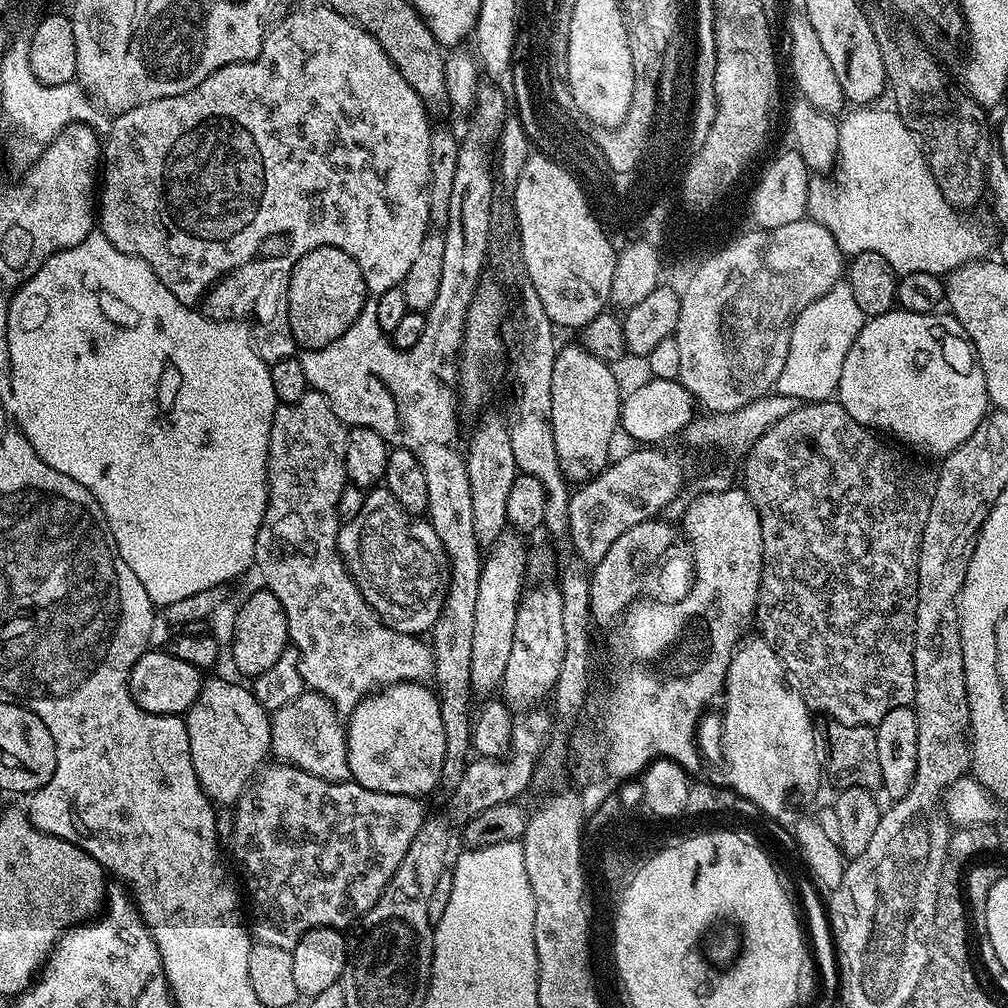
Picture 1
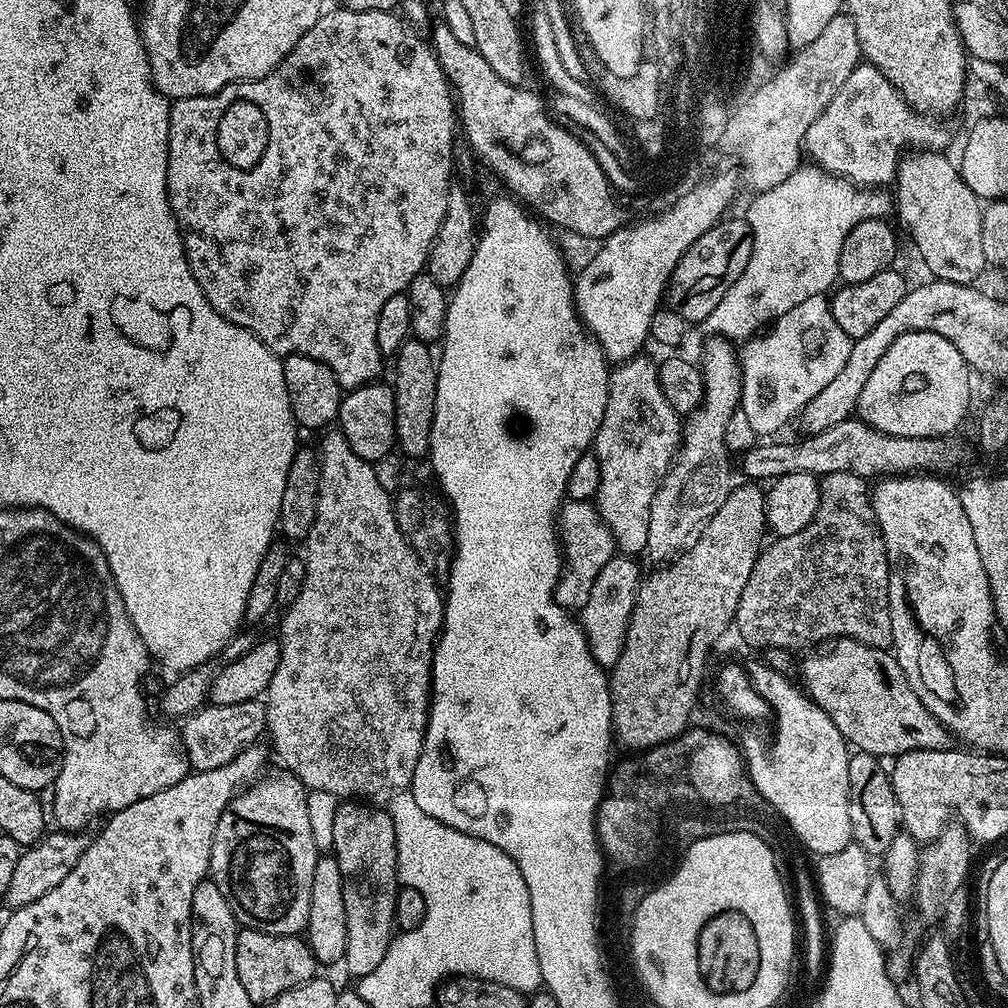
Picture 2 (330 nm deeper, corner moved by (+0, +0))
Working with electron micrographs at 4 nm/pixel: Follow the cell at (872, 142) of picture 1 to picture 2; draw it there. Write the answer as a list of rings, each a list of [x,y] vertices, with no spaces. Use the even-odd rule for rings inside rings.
[[[801,166],[780,186],[753,195],[752,205],[746,213],[754,238],[750,262],[746,262],[746,270],[738,274],[738,282],[734,282],[734,286],[726,290],[722,302],[718,302],[718,306],[714,306],[714,310],[710,310],[710,314],[702,321],[702,328],[708,331],[707,335],[723,336],[733,342],[747,341],[765,326],[775,322],[779,316],[786,314],[786,310],[794,310],[798,302],[825,295],[837,283],[840,274],[838,254],[842,254],[842,242],[846,242],[846,234],[850,234],[850,230],[858,226],[858,222],[878,220],[887,217],[887,212],[893,211],[893,201],[889,193],[887,196],[884,192],[887,191],[857,186],[822,168]]]

